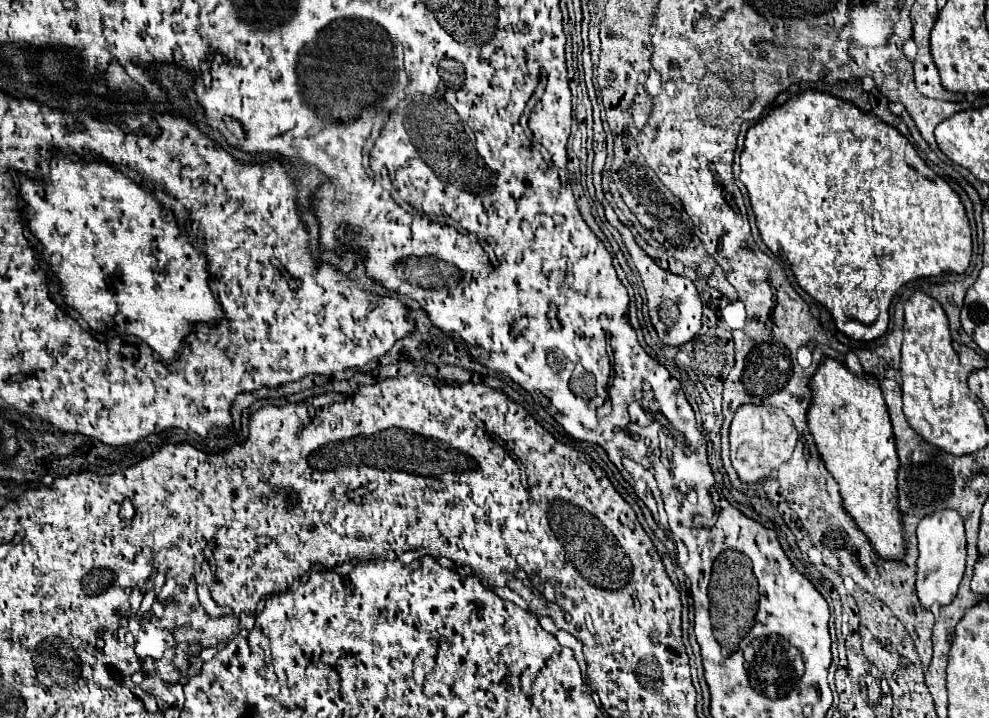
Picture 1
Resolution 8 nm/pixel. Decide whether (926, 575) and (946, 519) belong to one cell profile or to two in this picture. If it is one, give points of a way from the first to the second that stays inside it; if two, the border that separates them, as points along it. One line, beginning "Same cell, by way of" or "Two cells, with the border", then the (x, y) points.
Same cell, by way of (934, 554)

